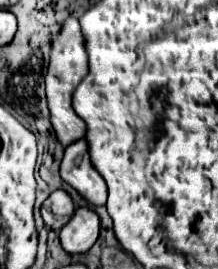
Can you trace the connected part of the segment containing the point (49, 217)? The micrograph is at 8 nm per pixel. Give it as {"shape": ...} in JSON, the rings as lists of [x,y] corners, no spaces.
{"shape":[[[62,189],[52,191],[48,195],[48,199],[42,203],[42,219],[44,219],[46,227],[54,229],[54,231],[58,231],[64,225],[64,221],[70,219],[72,211],[74,211],[74,203],[72,203],[70,195]]]}

